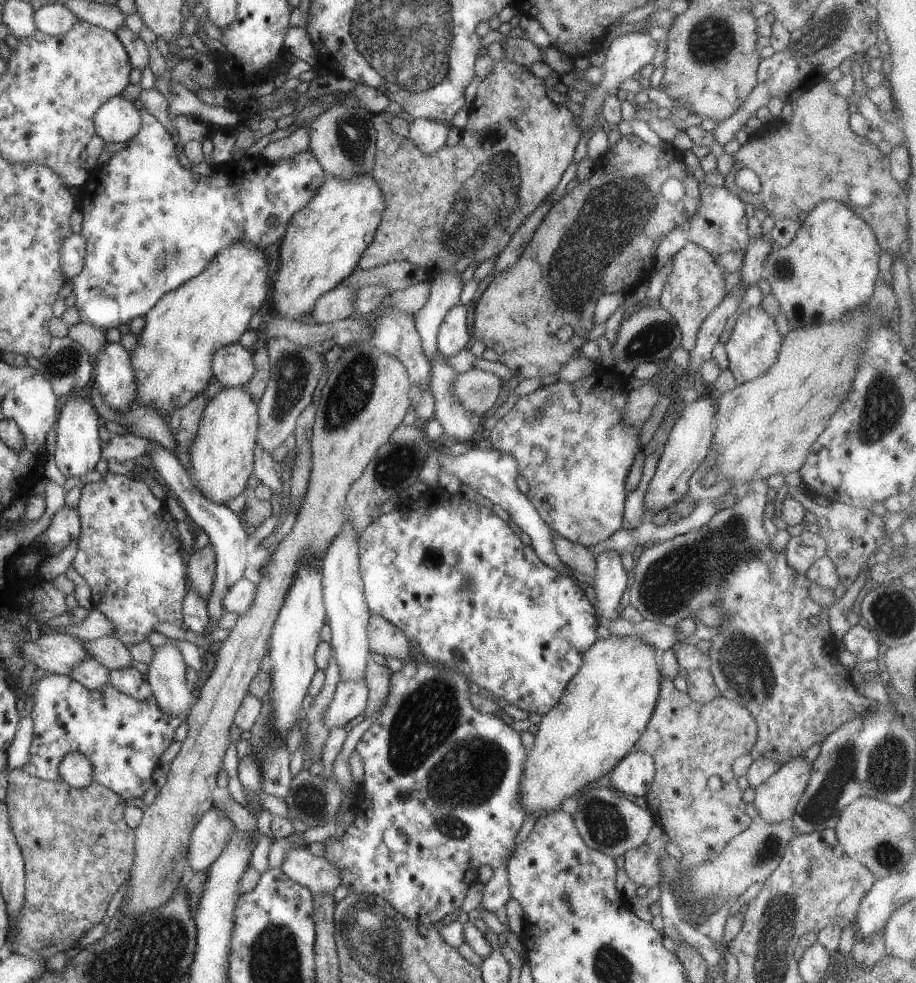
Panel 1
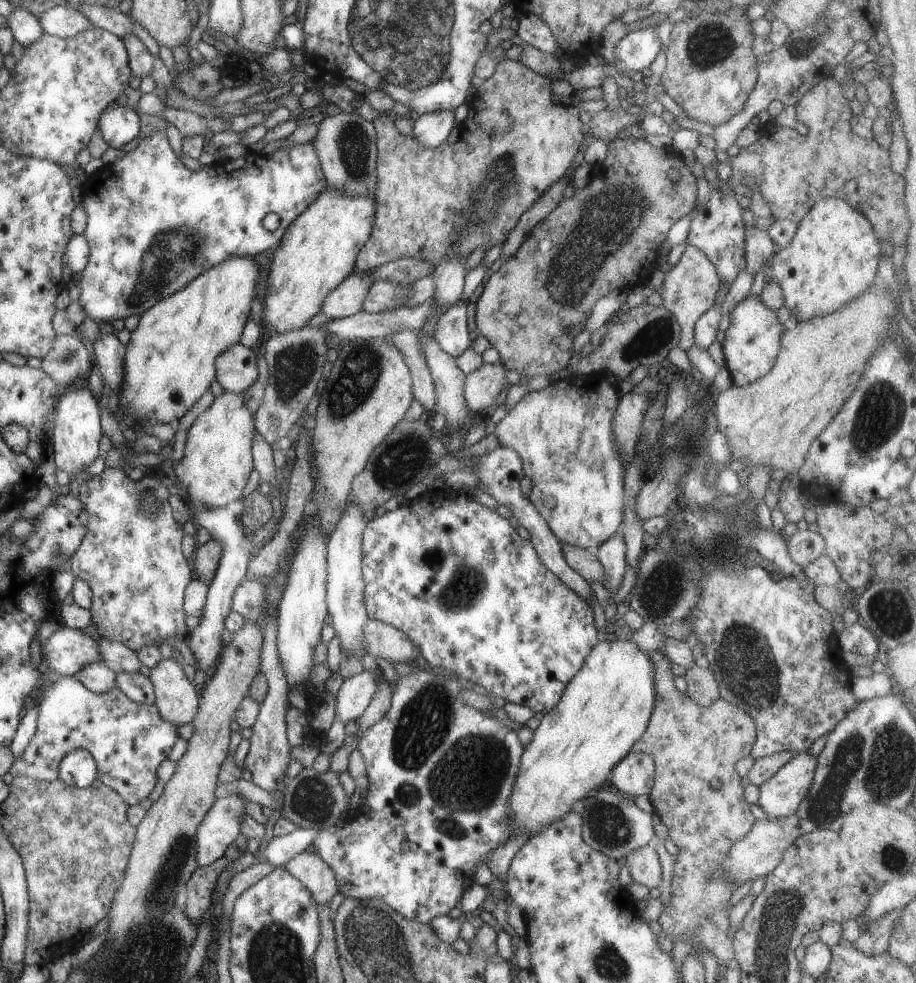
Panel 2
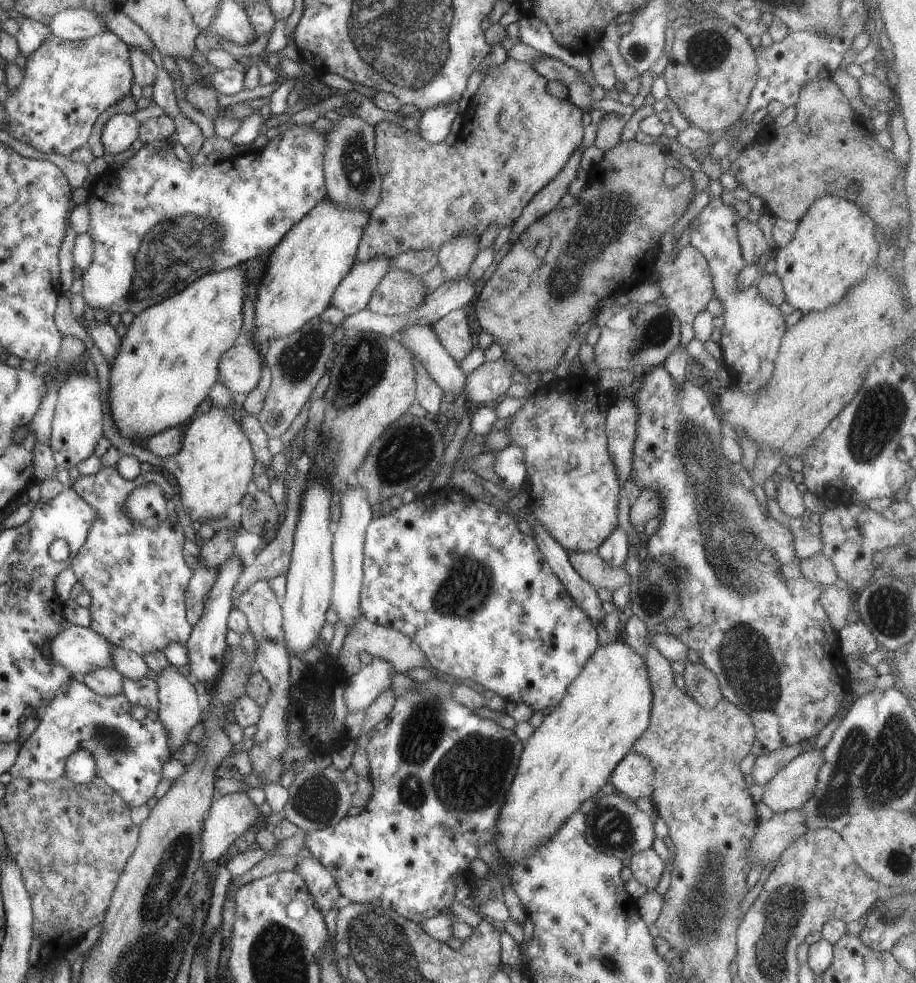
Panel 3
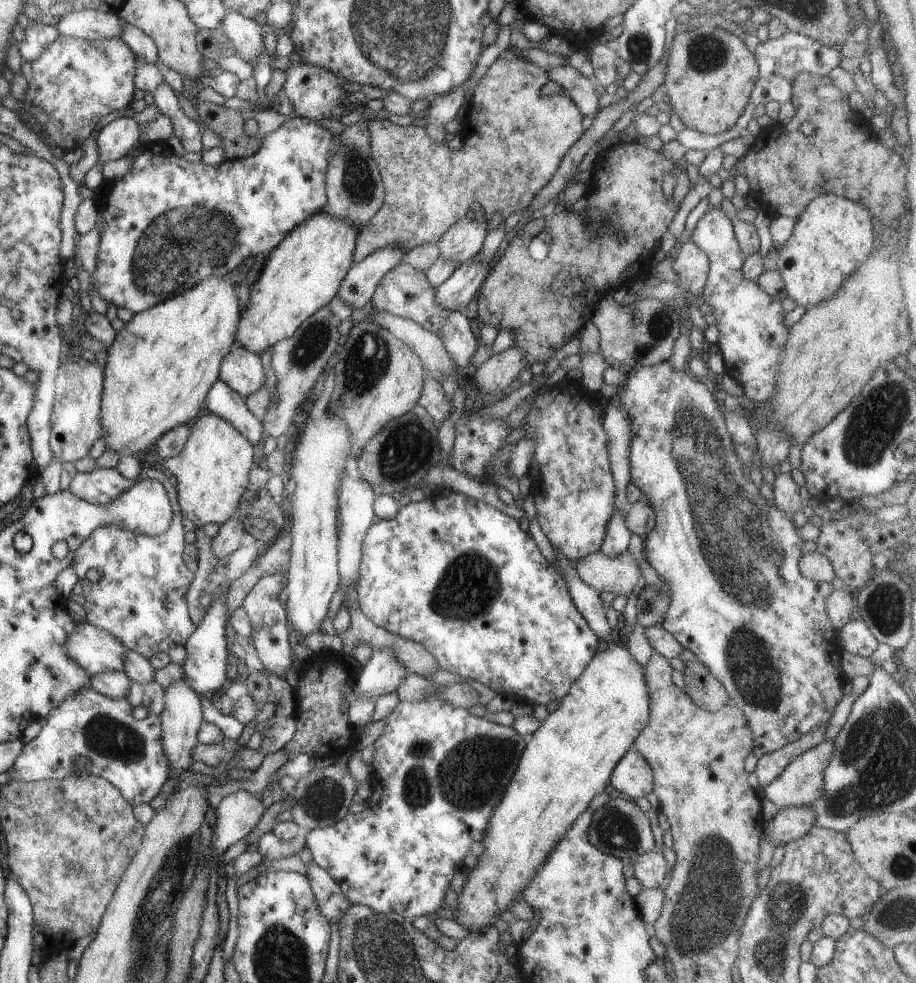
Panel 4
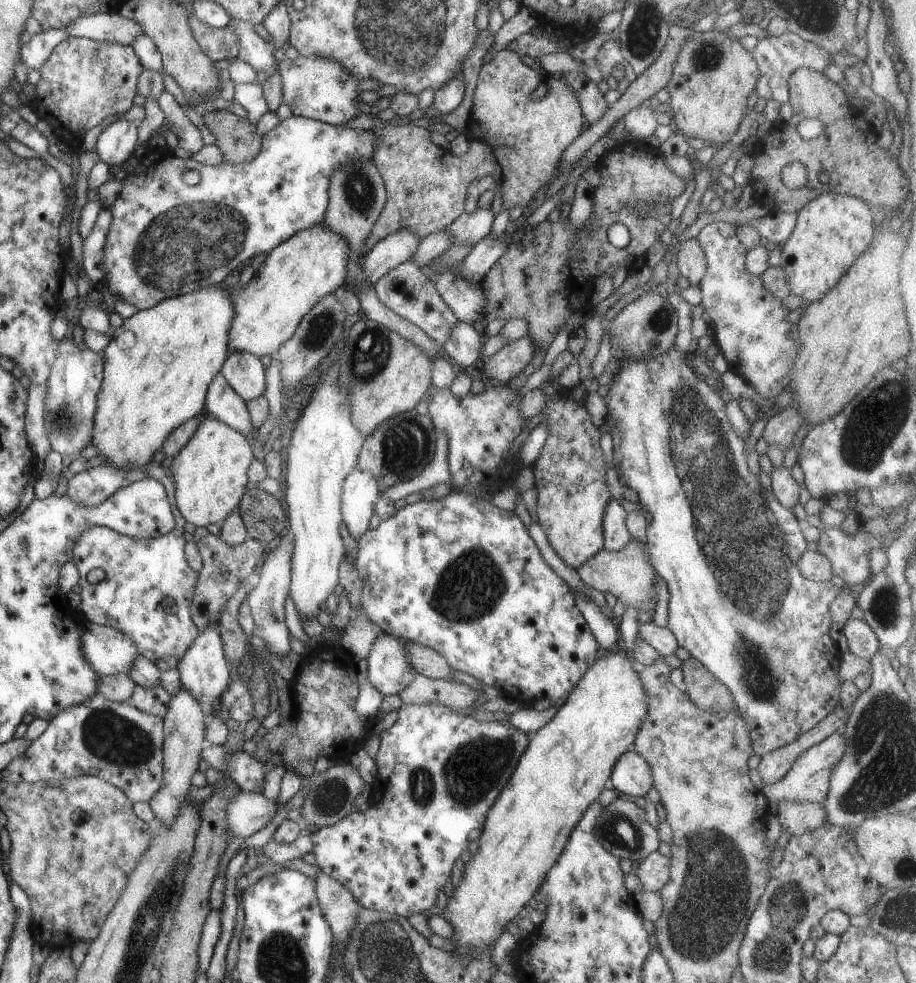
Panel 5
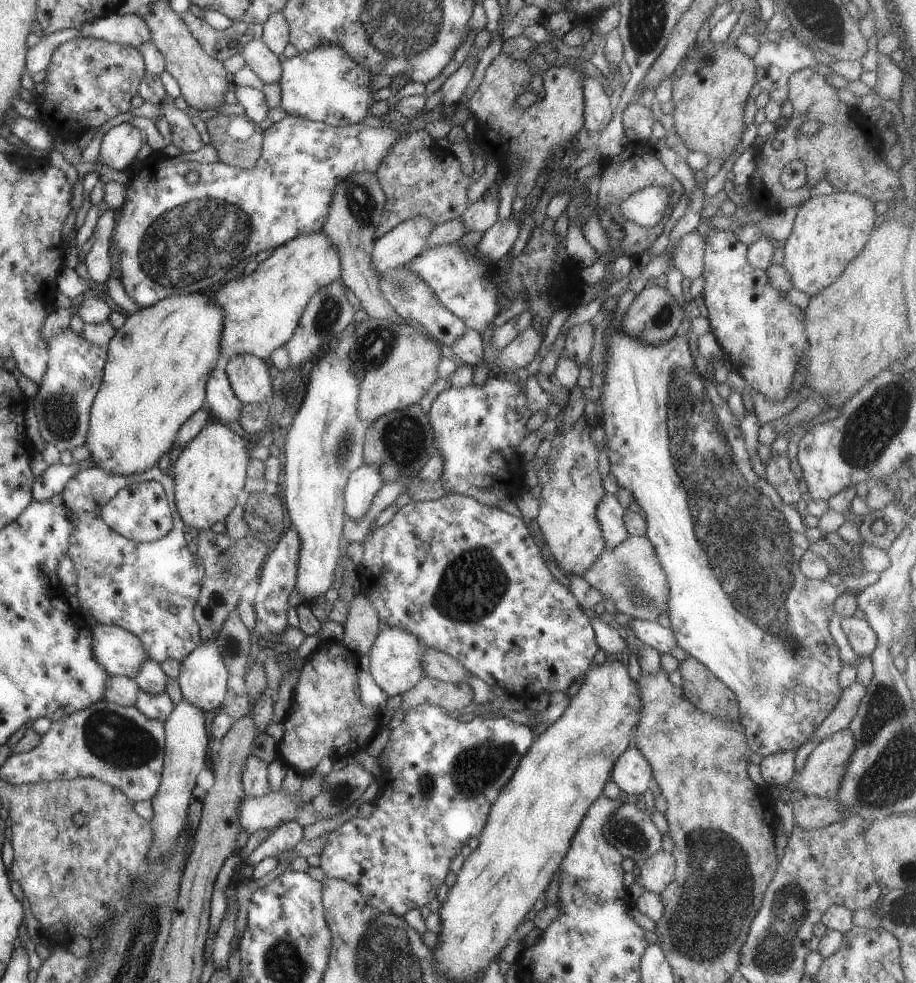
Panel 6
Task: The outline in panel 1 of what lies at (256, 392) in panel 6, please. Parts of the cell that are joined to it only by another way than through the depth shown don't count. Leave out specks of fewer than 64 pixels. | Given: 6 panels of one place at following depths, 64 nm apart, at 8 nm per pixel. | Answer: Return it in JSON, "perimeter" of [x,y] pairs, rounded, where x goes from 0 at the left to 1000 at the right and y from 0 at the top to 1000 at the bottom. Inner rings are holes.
{"perimeter":[[[260,348],[241,352],[239,356],[235,356],[230,364],[230,378],[241,395],[261,395],[261,393],[271,392],[278,378],[274,365],[275,356],[269,356]]]}

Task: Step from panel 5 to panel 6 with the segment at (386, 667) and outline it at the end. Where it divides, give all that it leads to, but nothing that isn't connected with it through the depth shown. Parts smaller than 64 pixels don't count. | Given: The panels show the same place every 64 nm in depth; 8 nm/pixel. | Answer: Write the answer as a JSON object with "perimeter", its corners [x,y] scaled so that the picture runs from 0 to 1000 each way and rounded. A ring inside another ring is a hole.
{"perimeter":[[[416,637],[402,663],[405,690],[422,708],[442,706],[464,689],[462,680],[457,675],[462,661],[466,661],[466,657],[457,653],[449,643],[438,641],[438,639]]]}

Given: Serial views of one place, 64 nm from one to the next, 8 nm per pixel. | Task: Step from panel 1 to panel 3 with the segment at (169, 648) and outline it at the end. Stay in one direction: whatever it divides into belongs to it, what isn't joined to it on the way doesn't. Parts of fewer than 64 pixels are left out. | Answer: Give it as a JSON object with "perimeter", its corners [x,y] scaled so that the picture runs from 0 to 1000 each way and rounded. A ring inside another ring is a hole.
{"perimeter":[[[182,675],[171,683],[170,708],[172,730],[183,746],[186,771],[188,765],[200,758],[204,745],[217,736],[217,720],[212,698],[202,692],[191,678]]]}

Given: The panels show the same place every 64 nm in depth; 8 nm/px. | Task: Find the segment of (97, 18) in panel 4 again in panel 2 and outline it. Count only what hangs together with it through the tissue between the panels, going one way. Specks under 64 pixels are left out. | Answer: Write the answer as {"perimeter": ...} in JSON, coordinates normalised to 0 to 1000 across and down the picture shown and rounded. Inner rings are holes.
{"perimeter":[[[61,5],[41,15],[41,24],[49,36],[78,38],[87,32],[102,27],[84,9]]]}

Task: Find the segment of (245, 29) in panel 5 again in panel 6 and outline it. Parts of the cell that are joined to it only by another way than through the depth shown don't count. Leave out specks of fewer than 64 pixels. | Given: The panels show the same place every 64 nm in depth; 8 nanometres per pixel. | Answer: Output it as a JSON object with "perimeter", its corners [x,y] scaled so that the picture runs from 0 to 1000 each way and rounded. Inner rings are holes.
{"perimeter":[[[272,41],[263,53],[267,66],[288,85],[305,83],[308,58],[298,55],[284,41]]]}

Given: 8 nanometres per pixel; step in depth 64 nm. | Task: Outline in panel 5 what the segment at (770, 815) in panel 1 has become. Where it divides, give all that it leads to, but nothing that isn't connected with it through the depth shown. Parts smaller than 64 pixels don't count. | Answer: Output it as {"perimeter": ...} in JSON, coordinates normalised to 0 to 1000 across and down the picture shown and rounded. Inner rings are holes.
{"perimeter":[[[912,744],[896,755],[878,763],[871,770],[866,779],[859,783],[859,787],[844,796],[844,798],[833,799],[831,806],[840,815],[853,816],[853,814],[870,814],[870,816],[898,816],[903,806],[905,806],[905,789],[907,780],[916,775],[916,771],[922,765],[922,753],[920,747]]]}

